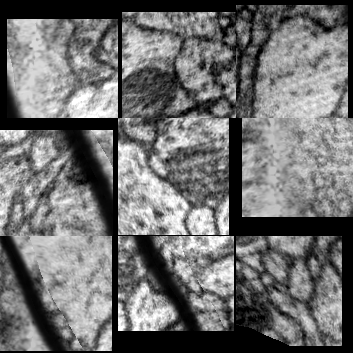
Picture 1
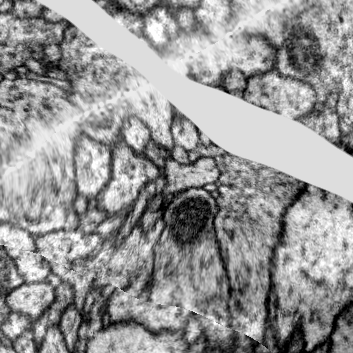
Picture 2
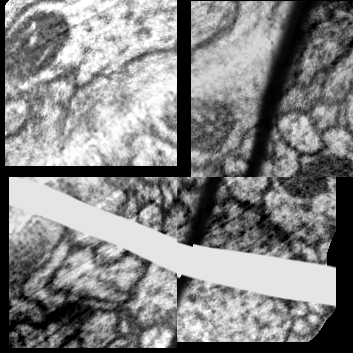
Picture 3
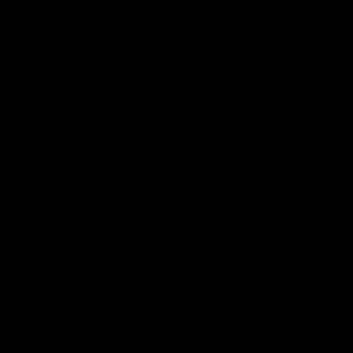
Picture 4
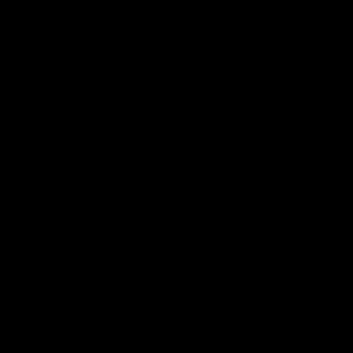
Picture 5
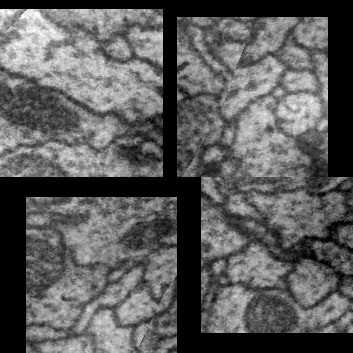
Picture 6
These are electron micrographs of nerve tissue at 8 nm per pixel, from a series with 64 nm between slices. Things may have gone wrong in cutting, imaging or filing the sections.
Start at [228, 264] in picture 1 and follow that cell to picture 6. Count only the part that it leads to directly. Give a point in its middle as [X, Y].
[114, 349]

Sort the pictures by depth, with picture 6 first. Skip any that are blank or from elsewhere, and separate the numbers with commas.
6, 3, 2, 1

